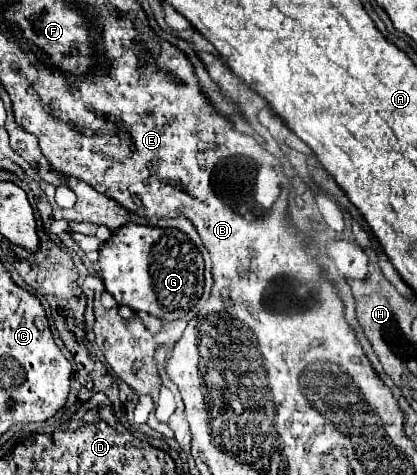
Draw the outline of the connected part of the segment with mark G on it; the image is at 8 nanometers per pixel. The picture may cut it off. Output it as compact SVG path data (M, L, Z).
M128 222L102 244L98 274L118 306L146 312L164 322L184 318L200 300L204 286L204 260L196 244L176 228L152 228Z

